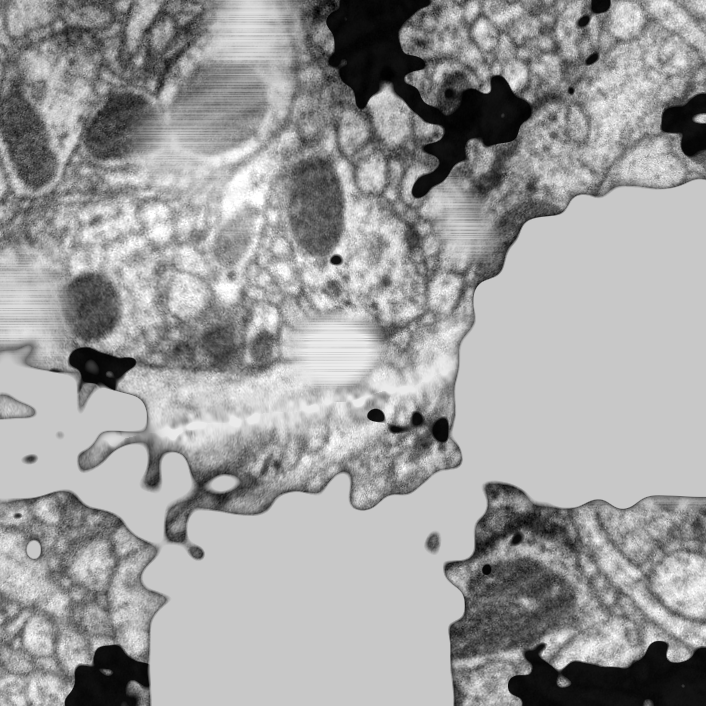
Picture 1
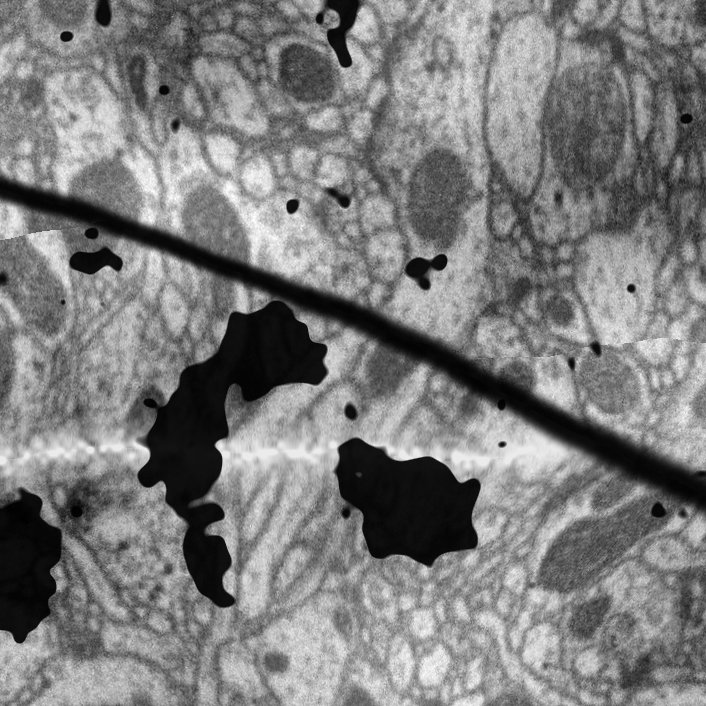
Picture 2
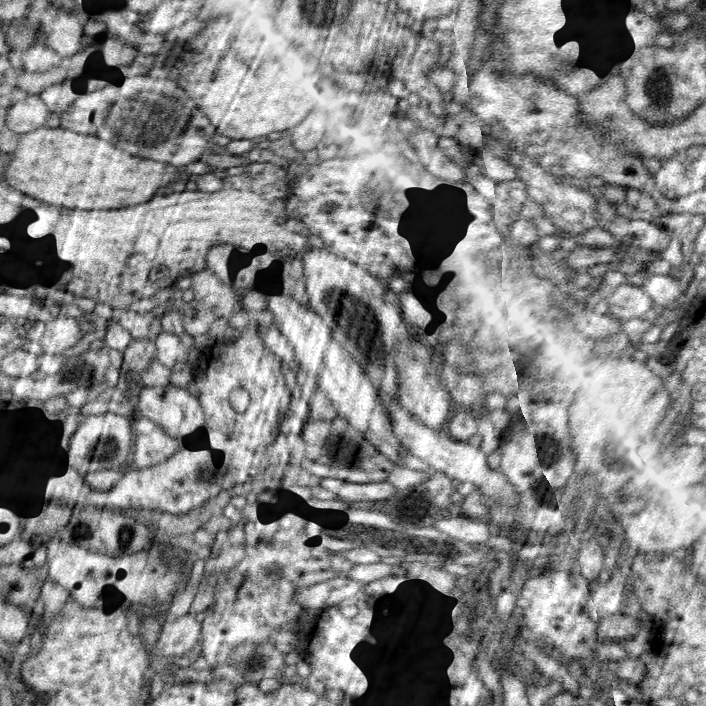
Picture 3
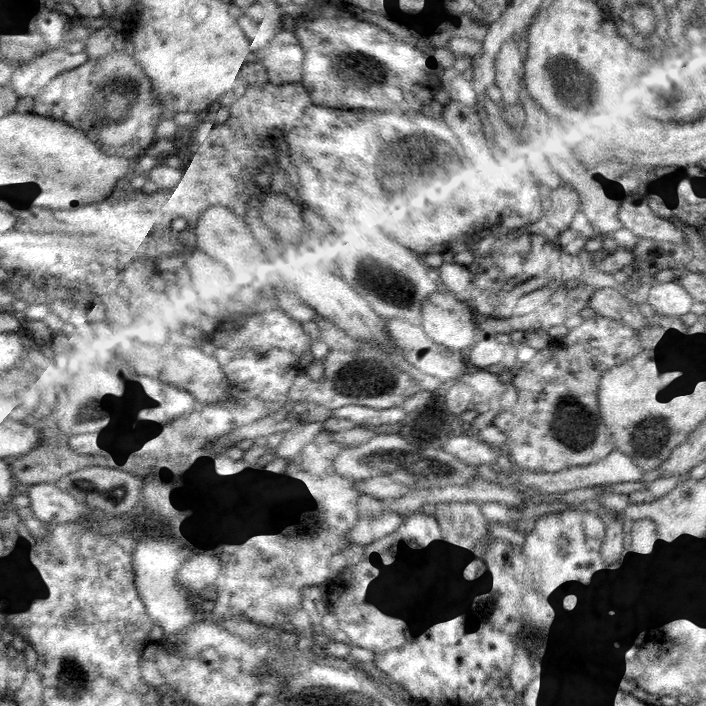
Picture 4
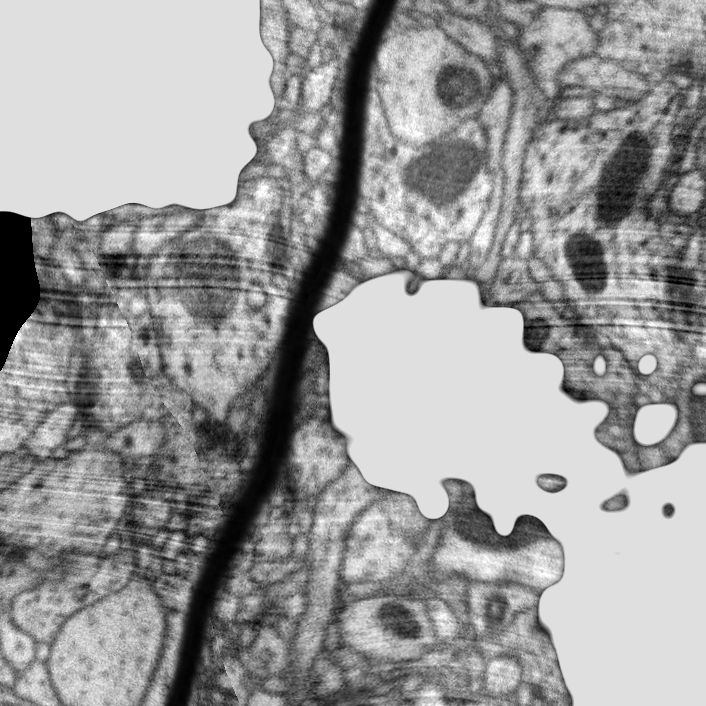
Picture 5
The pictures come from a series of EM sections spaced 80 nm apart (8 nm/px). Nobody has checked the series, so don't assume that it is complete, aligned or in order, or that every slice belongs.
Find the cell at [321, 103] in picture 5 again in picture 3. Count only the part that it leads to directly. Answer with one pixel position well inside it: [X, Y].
[628, 232]

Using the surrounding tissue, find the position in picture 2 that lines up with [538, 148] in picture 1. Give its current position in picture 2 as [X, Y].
[417, 93]

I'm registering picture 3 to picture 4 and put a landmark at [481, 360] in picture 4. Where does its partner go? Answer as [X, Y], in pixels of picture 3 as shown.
[454, 432]

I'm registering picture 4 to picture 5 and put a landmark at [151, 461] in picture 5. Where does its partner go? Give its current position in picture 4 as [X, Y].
[256, 72]

